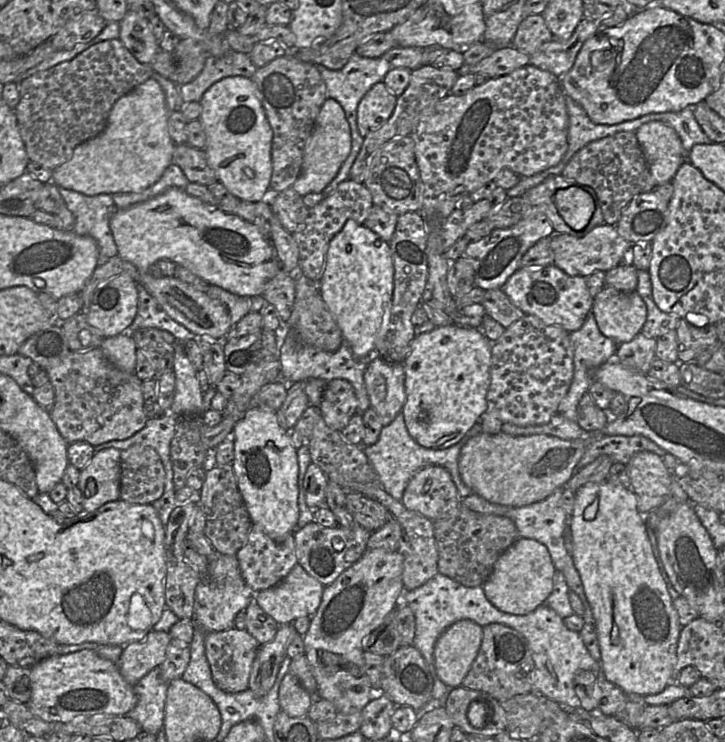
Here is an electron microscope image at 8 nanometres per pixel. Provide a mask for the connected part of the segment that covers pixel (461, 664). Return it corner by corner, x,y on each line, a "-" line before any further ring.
460,620
447,628
434,647
434,663
439,679
450,688
462,685
482,640
482,627

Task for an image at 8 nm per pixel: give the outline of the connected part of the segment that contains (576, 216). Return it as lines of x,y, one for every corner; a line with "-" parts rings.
578,185
558,190
555,204
564,221
576,231
586,227
595,210
591,194

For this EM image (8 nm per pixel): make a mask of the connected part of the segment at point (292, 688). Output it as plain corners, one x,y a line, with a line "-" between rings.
290,672
284,676
278,695
280,709
290,717
307,716
315,699

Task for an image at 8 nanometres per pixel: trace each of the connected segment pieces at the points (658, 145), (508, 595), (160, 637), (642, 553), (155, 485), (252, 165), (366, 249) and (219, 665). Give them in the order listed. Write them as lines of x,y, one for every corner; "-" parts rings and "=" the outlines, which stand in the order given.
650,121
635,131
643,150
655,185
671,182
679,167
687,160
687,151
683,148
677,132
661,121
=
519,537
498,557
481,587
487,600
498,610
512,615
526,615
545,603
553,589
555,571
550,554
543,544
=
152,630
142,640
124,646
117,665
125,681
134,686
149,671
159,666
165,660
170,642
171,638
167,632
=
607,478
599,483
585,484
575,492
574,498
573,512
568,519
571,555
595,621
601,671
628,697
658,694
668,684
674,684
672,671
677,661
681,626
653,555
643,515
637,509
636,496
619,481
=
134,444
120,455
120,499
130,504
152,504
164,493
165,470
157,451
=
242,76
223,78
205,91
200,104
199,120
206,134
205,156
218,181
241,201
269,200
273,130
254,82
=
353,219
347,220
329,243
319,290
322,299
341,329
344,341
348,343
353,354
362,358
373,352
377,332
384,314
390,310
393,297
394,265
389,242
384,241
365,225
=
232,628
226,631
207,633
204,638
204,645
215,685
229,693
248,689
252,664
261,646
258,641
246,630

